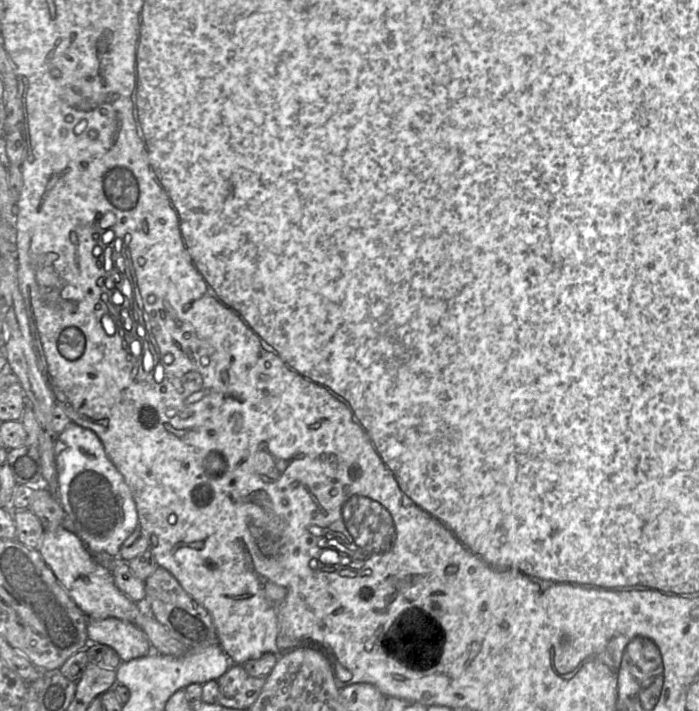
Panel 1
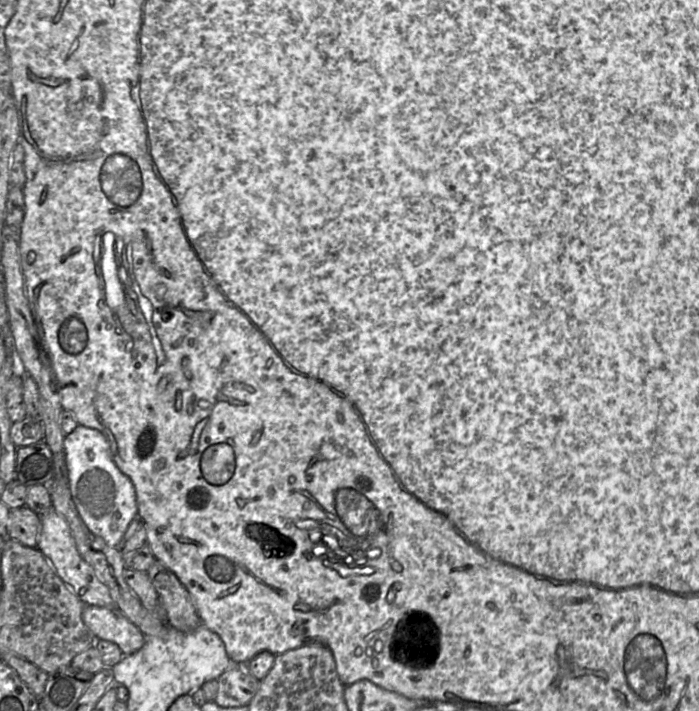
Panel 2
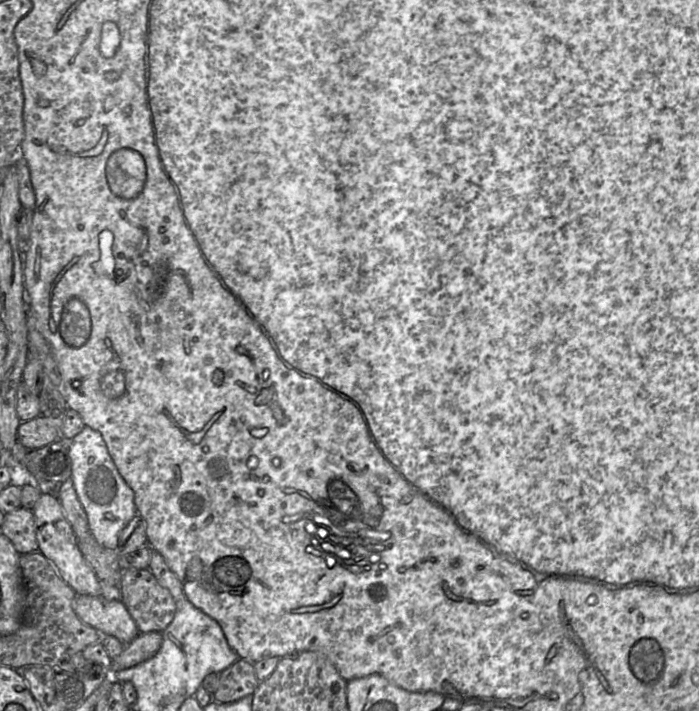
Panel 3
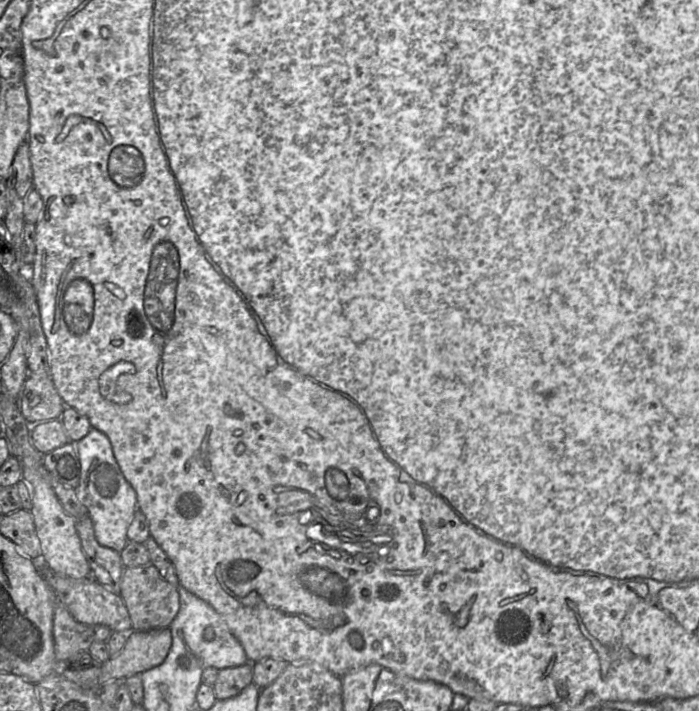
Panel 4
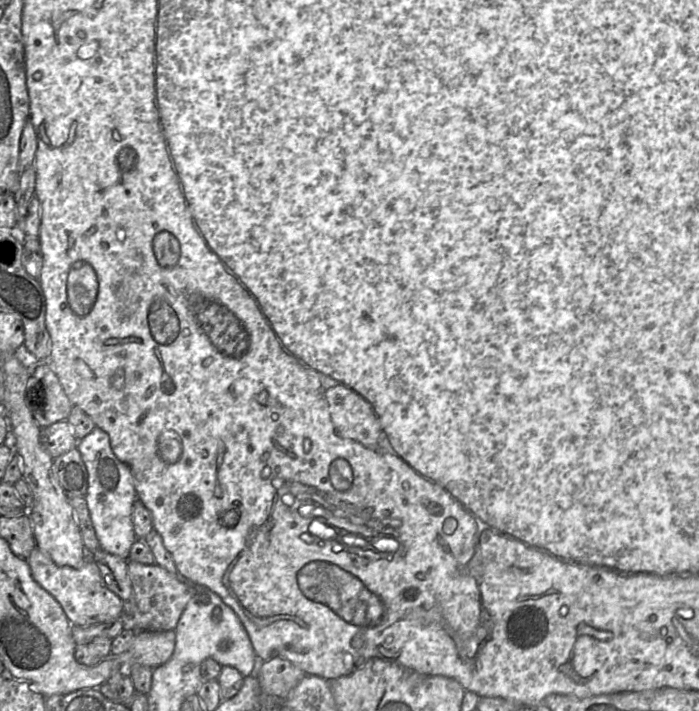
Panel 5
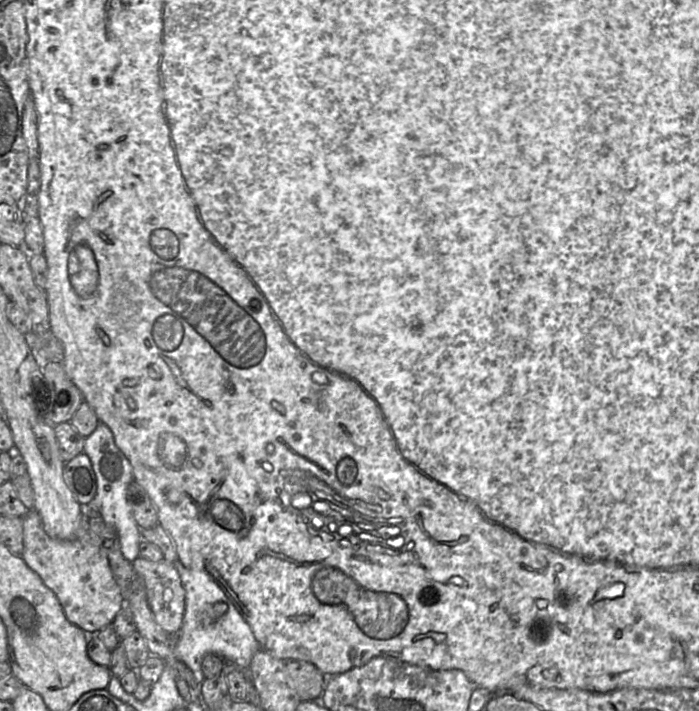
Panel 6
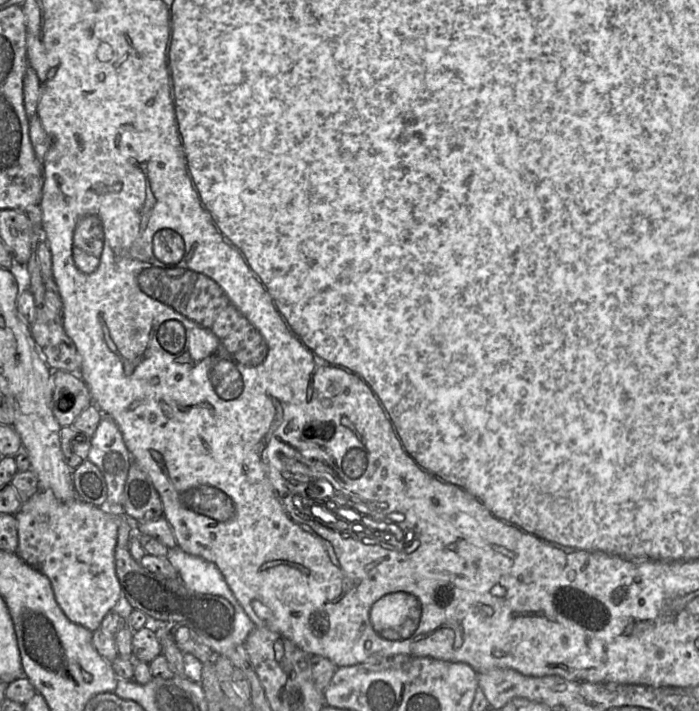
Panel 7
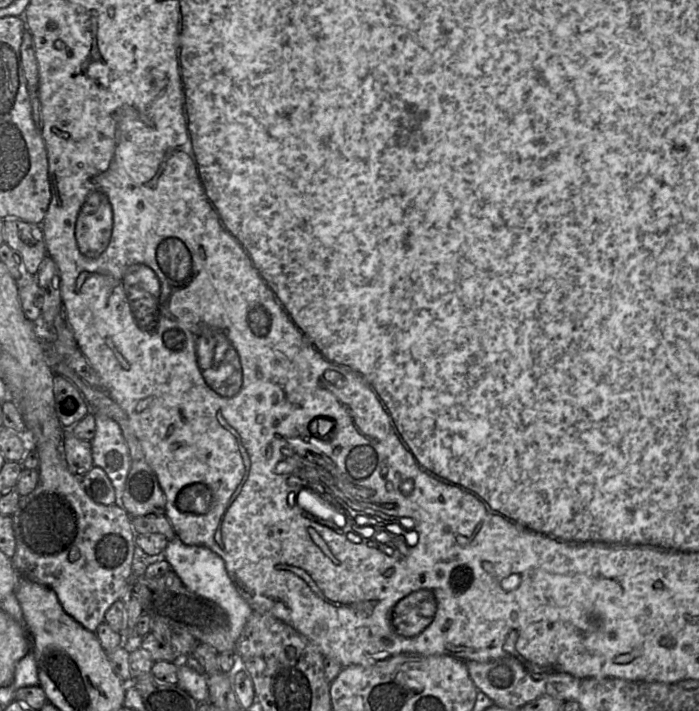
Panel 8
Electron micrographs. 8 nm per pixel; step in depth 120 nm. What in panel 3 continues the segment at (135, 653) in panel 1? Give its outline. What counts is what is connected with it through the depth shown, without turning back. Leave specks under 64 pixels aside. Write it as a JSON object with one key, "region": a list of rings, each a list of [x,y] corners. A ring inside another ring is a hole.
{"region":[[[77,594],[73,608],[78,618],[98,630],[103,636],[114,636],[124,645],[130,643],[139,630],[120,599],[107,600],[102,595]]]}

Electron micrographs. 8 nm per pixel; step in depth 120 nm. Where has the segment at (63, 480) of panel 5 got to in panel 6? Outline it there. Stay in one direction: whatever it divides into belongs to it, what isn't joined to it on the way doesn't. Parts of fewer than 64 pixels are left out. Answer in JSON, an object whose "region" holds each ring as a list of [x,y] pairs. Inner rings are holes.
{"region":[[[84,452],[64,464],[64,480],[76,500],[86,506],[97,491],[96,476],[90,458]]]}

